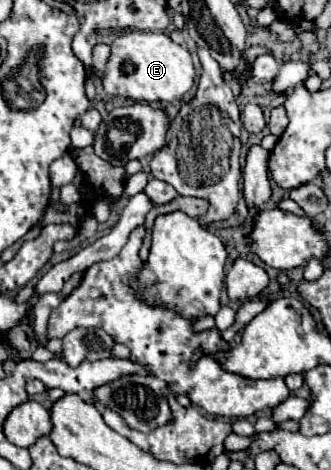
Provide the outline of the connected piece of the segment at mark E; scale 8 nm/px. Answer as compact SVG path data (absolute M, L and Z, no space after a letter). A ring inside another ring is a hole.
M131 31L117 37L111 45L111 57L101 77L103 89L109 95L119 95L133 101L173 101L183 97L195 79L195 67L187 47L181 47L165 33Z

